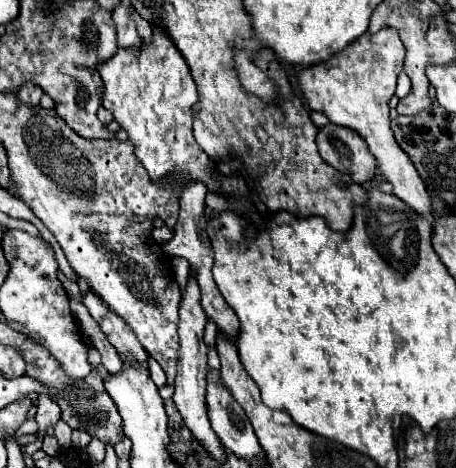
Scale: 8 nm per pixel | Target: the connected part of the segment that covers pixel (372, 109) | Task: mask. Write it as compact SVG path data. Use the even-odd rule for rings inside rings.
M383 28L375 34L361 34L357 42L351 42L345 50L333 54L329 62L319 62L317 66L295 66L299 88L309 104L311 110L323 112L329 122L347 126L355 132L359 132L371 154L377 158L379 168L383 176L393 184L393 194L399 196L403 202L407 202L417 214L425 216L429 222L433 222L431 212L431 200L425 190L423 180L419 178L415 166L411 164L409 156L399 148L399 144L393 138L393 132L389 128L389 100L395 94L397 76L403 70L403 58L405 48L399 40L397 30Z

